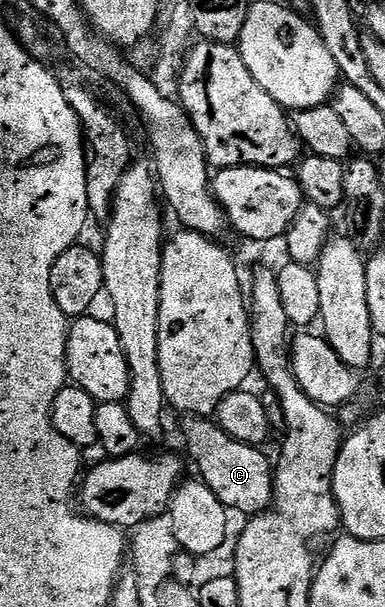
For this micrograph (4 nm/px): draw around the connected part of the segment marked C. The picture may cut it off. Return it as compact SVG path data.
M188 417L184 423L187 458L200 470L199 478L218 497L223 507L237 507L249 517L261 515L272 506L274 463L260 452L259 446L231 439L219 423L208 417Z

